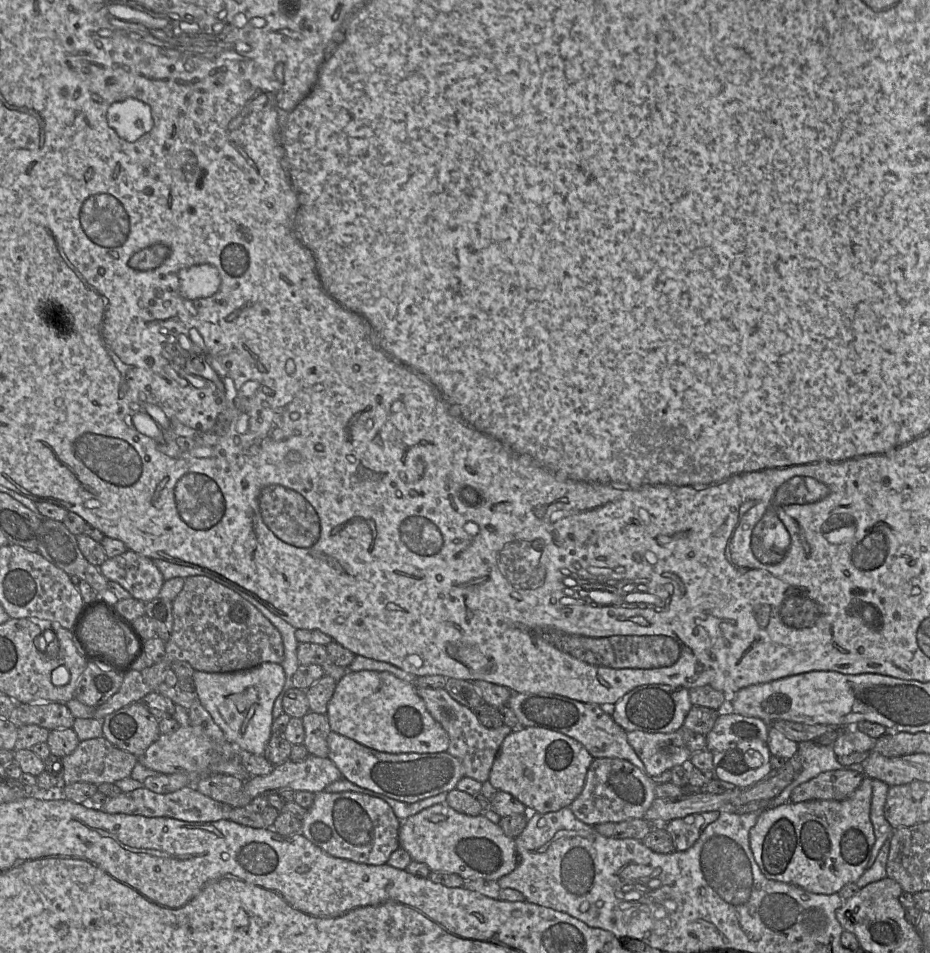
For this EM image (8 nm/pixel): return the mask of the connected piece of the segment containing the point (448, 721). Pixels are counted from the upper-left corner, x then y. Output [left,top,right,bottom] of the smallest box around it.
[416,687,513,783]

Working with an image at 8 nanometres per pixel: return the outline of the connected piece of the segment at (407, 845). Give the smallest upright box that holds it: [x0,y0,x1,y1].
[399,803,518,881]

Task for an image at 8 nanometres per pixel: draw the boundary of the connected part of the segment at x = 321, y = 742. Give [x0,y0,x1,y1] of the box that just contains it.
[302,711,331,758]

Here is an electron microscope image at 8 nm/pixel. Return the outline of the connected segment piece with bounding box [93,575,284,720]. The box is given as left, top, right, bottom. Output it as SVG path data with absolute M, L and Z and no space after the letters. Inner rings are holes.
M208 576L185 578L184 586L172 606L173 627L165 642L162 661L140 671L131 671L123 678L120 689L95 708L93 718L103 720L124 706L142 701L147 694L165 683L166 672L176 661L188 662L195 671L231 673L248 670L265 662L281 664L284 659L284 646L278 629L237 591Z

